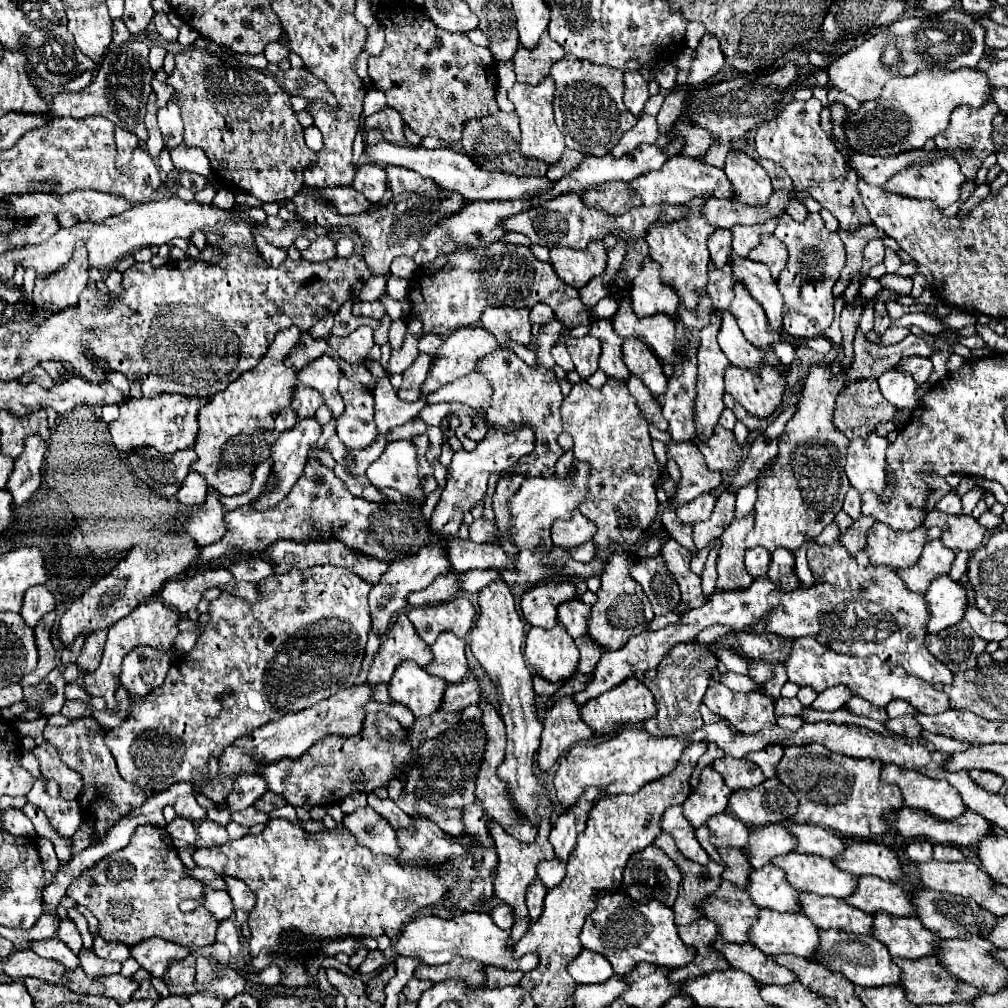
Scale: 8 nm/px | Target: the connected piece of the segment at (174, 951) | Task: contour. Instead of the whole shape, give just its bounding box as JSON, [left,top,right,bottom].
[130,940,190,978]

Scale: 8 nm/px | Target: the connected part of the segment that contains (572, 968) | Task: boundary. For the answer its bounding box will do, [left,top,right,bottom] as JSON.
[568,950,614,984]

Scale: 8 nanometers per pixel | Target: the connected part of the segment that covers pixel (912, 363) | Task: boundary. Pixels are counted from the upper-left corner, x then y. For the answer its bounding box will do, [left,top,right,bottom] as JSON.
[898,356,932,384]

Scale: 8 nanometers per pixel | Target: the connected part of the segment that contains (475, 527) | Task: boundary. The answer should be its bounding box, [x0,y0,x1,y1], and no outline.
[470,518,496,544]

